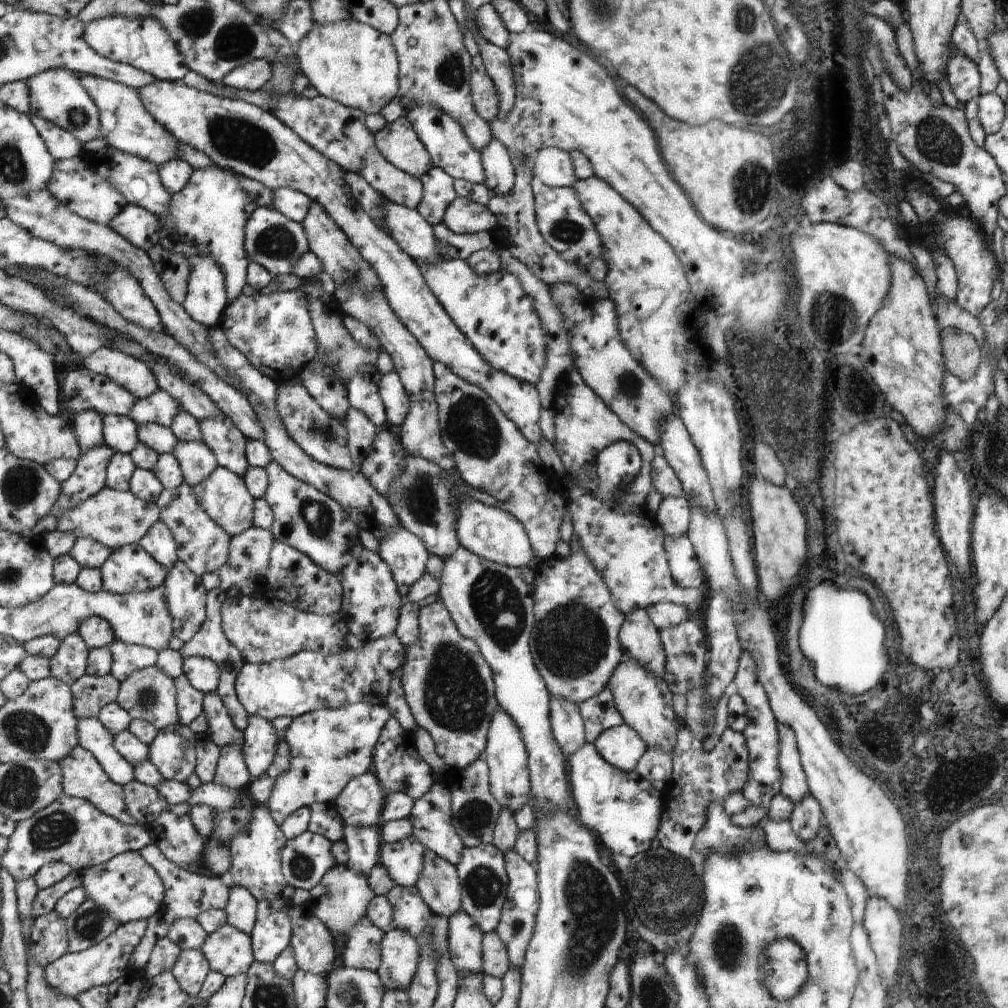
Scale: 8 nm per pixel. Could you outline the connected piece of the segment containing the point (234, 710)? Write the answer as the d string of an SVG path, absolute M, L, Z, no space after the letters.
M220 587L211 589L207 592L207 601L205 604L205 619L202 622L200 630L192 638L185 642L179 650L183 658L196 654L200 657L208 657L220 665L221 676L220 686L217 688L217 693L220 695L232 722L235 724L237 729L243 731L248 724L249 714L245 711L242 703L238 700L235 691L235 680L238 676L241 666L245 663L241 652L226 638L221 625L221 606L222 603L227 599L226 593L222 592Z

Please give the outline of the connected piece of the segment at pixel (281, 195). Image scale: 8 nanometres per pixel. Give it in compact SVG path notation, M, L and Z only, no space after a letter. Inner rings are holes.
M290 187L273 190L273 203L274 209L298 223L301 223L312 210L311 198Z

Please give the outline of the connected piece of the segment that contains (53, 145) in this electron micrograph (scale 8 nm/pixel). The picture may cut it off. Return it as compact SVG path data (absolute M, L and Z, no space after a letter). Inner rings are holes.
M36 115L31 120L55 160L71 159L84 152L81 142L71 132Z

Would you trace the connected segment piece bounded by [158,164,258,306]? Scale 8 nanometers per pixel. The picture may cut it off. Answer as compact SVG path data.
M213 164L207 169L194 169L190 180L168 203L165 215L158 216L162 233L180 244L185 238L208 253L222 268L226 280L228 306L238 298L248 282L248 259L245 251L245 228L257 208L256 200L240 186L240 176Z

